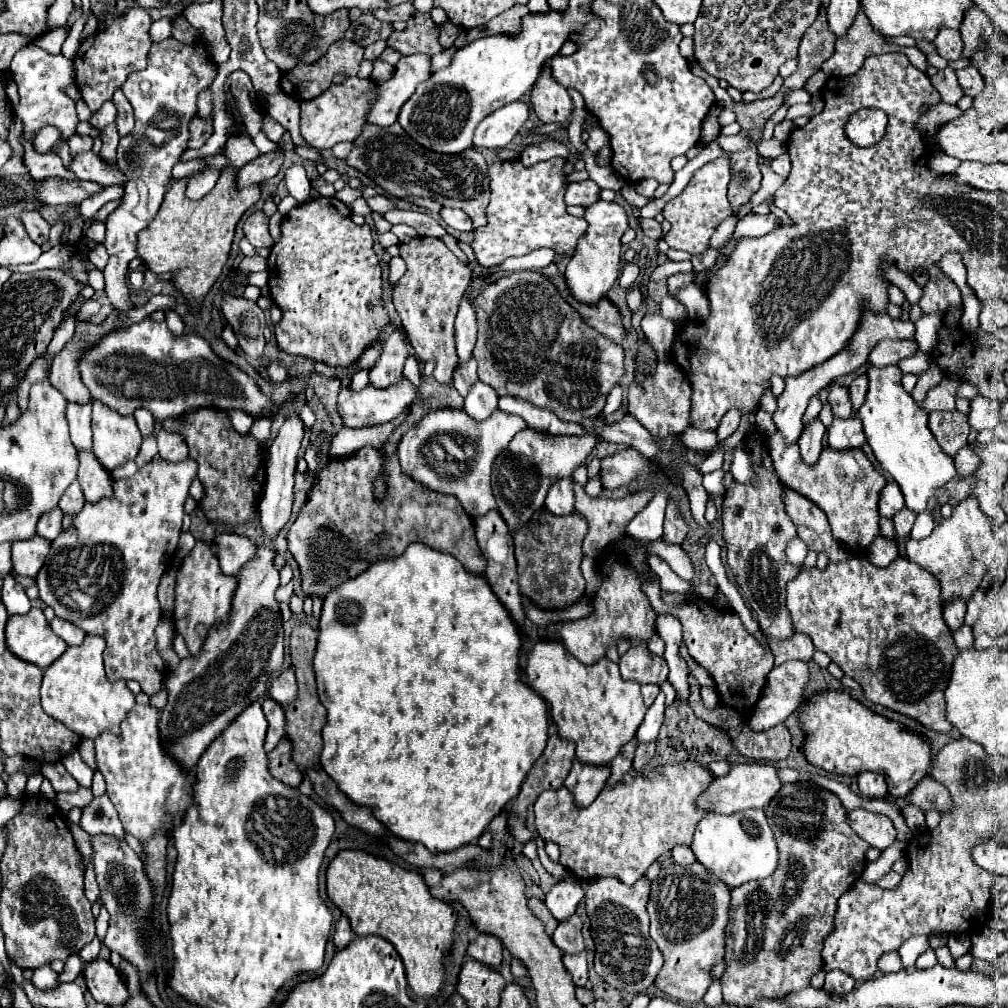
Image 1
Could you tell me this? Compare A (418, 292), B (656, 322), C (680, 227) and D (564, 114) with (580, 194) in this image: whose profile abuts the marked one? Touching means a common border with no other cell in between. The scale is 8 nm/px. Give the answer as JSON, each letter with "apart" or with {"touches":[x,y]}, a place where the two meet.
{"A":"apart","B":"apart","C":"apart","D":"apart"}

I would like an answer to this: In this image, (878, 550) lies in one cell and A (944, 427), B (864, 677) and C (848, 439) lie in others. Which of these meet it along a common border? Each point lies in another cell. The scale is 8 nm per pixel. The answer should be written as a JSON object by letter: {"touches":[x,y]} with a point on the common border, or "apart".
{"A":"apart","B":{"touches":[878,566]},"C":"apart"}

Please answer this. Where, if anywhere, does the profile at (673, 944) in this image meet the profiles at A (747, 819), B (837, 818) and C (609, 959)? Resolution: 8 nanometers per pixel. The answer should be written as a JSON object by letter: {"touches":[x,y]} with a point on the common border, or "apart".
{"A":{"touches":[714,874]},"B":{"touches":[726,926]},"C":{"touches":[651,936]}}

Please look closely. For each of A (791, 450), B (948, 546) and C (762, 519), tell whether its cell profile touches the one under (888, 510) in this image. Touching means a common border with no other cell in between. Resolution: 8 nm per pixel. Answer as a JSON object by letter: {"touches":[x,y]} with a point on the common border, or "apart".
{"A":{"touches":[878,500]},"B":"apart","C":"apart"}

